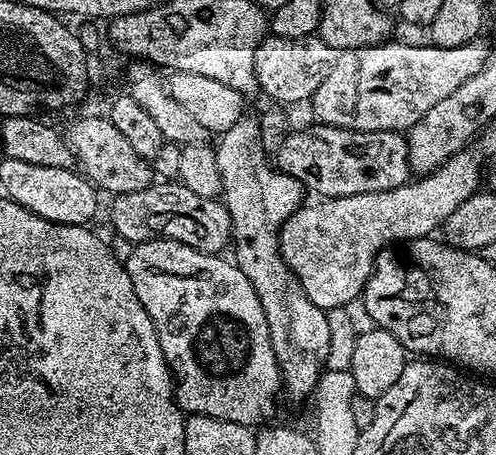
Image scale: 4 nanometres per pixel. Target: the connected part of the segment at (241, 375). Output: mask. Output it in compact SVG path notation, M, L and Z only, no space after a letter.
M150 239L144 243L134 244L128 251L131 252L125 255L125 266L129 273L129 281L133 281L133 293L137 293L137 301L141 301L141 305L145 305L145 313L149 313L149 317L157 329L161 353L165 357L168 369L171 370L175 402L178 403L180 411L187 415L217 417L221 421L233 421L249 428L254 428L255 423L266 424L270 420L267 418L275 411L275 398L281 395L281 376L269 337L269 325L265 321L265 309L261 309L261 301L257 297L253 285L249 285L249 277L245 277L245 273L241 273L241 269L235 266L230 258L224 257L222 254L206 255L189 245L172 239Z

